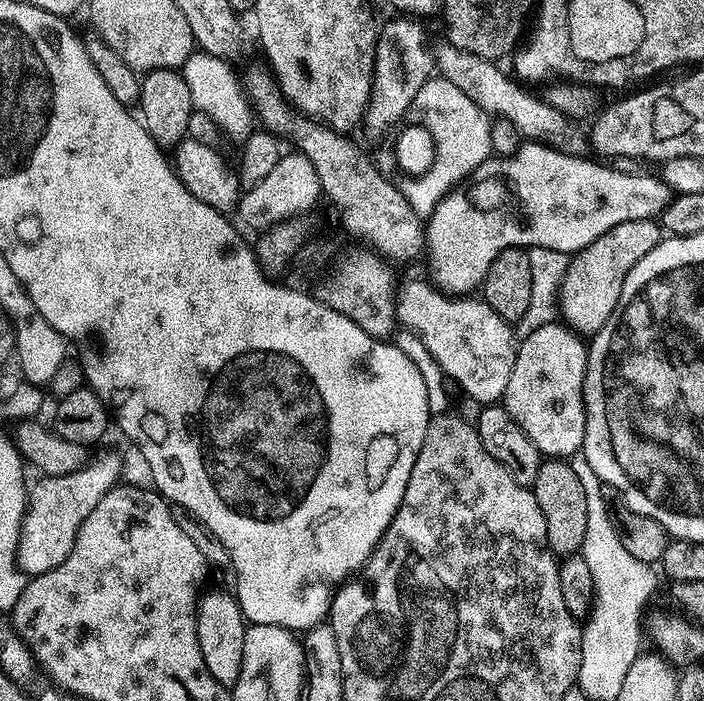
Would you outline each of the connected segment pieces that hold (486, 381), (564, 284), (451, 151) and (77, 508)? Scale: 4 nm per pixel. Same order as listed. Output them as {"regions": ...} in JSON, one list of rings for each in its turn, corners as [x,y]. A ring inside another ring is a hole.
{"regions":[[[[427,279],[424,280],[412,280],[405,288],[403,285],[399,289],[397,321],[405,329],[420,335],[445,377],[453,385],[456,383],[466,395],[473,396],[477,405],[492,406],[503,401],[518,347],[513,325],[494,314],[482,298],[449,298]]],[[[635,220],[622,222],[606,234],[602,234],[590,246],[575,253],[568,261],[568,268],[561,278],[558,295],[558,312],[563,323],[577,334],[595,334],[614,314],[626,274],[662,239],[662,229],[656,220]],[[564,315],[564,317],[563,317]]],[[[434,76],[418,90],[414,102],[408,108],[407,121],[413,126],[428,130],[433,142],[433,162],[420,175],[411,175],[399,183],[399,190],[411,209],[421,220],[432,215],[438,201],[453,186],[461,183],[482,161],[491,155],[492,123],[489,113],[471,102],[458,86],[441,76]]],[[[108,452],[104,458],[89,462],[74,474],[44,476],[36,485],[31,485],[26,496],[24,516],[20,522],[20,537],[16,546],[16,566],[25,577],[41,576],[66,560],[66,554],[76,541],[82,522],[98,506],[98,502],[111,488],[117,487],[120,476],[120,460]]]]}

